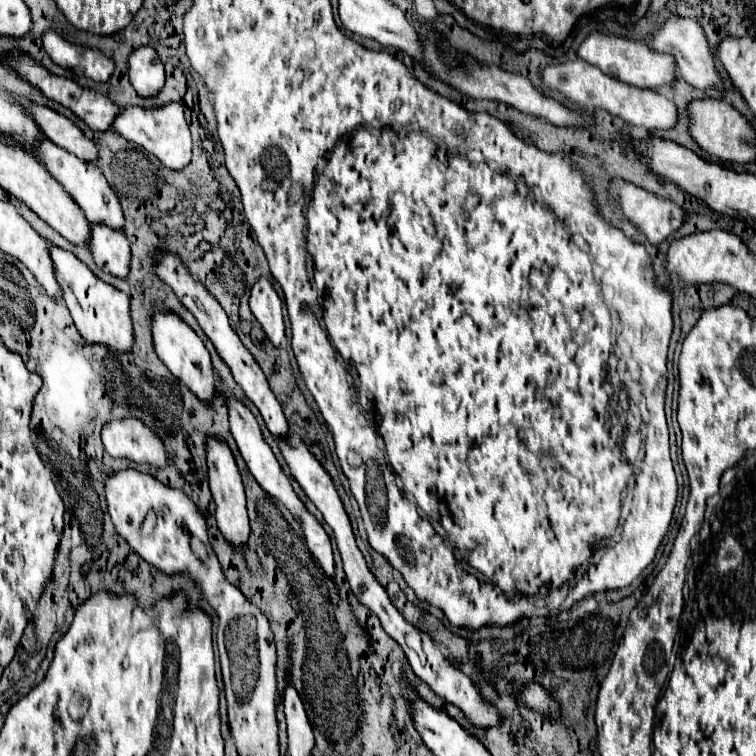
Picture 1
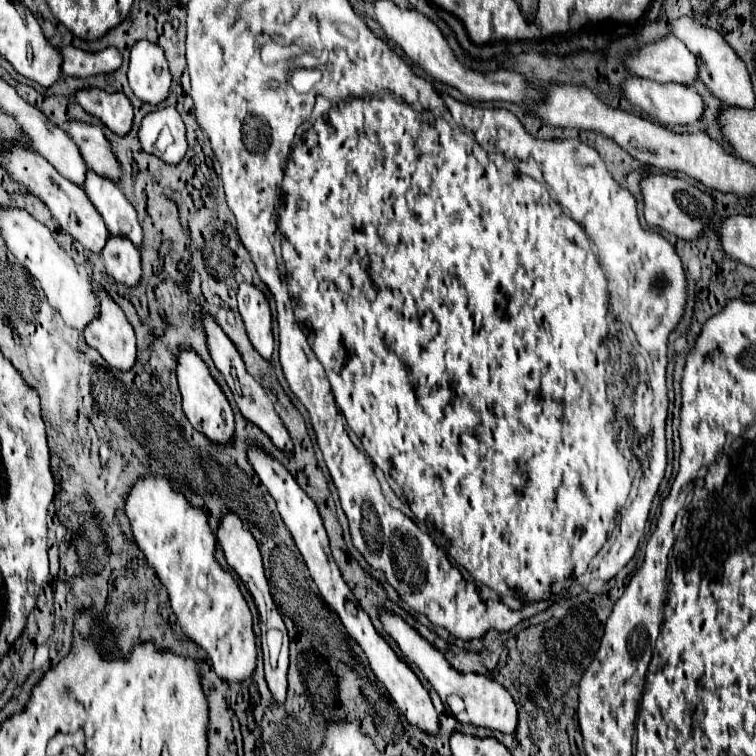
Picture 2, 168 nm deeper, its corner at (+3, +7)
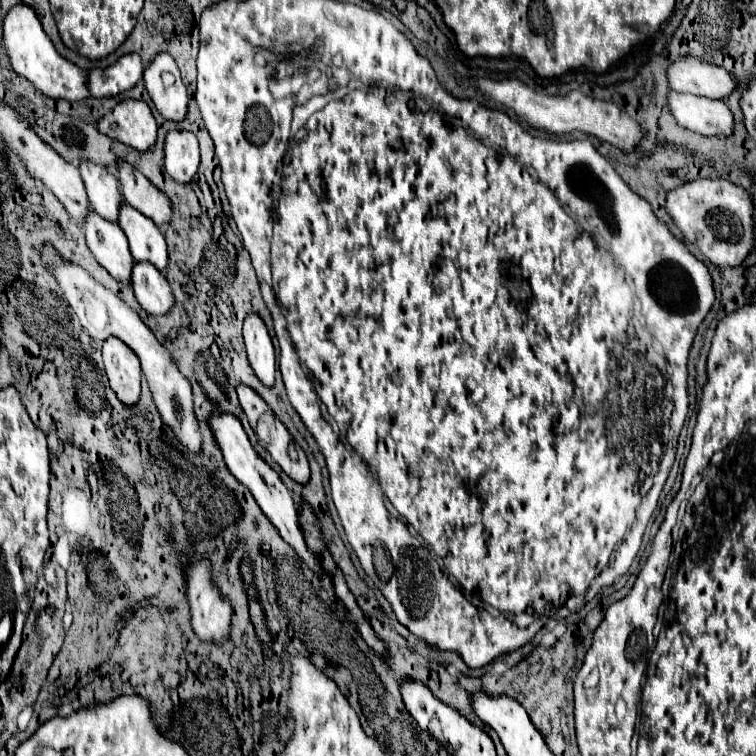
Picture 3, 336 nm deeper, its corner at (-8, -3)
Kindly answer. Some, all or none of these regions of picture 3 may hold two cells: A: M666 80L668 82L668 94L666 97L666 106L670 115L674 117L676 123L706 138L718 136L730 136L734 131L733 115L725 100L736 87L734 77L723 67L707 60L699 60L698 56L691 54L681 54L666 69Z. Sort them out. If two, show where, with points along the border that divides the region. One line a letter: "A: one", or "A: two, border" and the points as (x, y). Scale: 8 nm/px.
A: two, border (669, 89), (708, 98), (722, 99), (724, 101)

